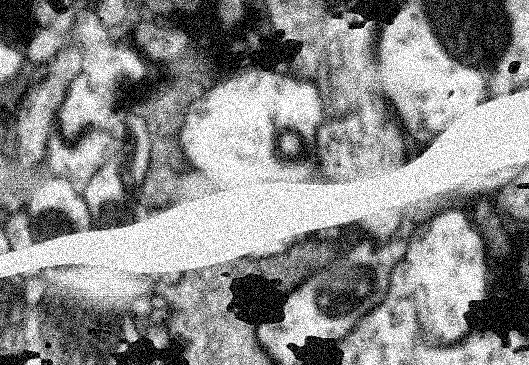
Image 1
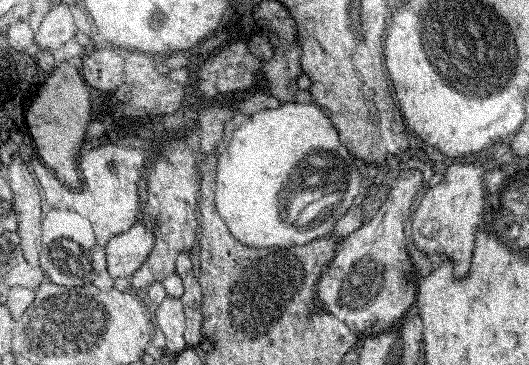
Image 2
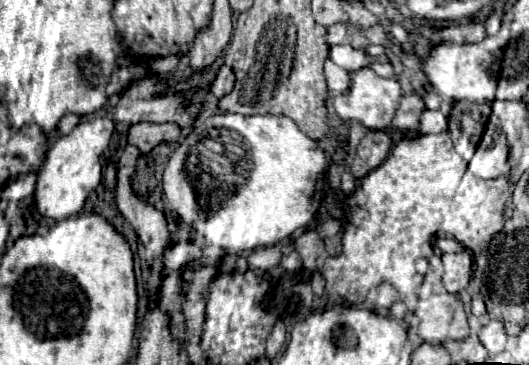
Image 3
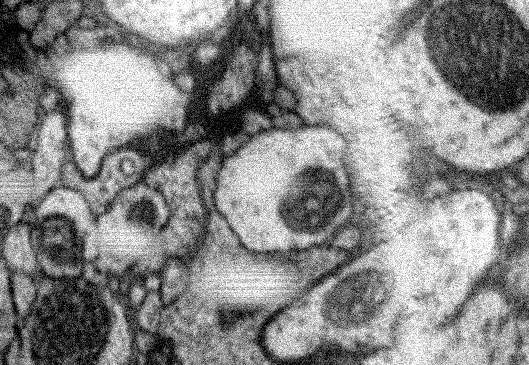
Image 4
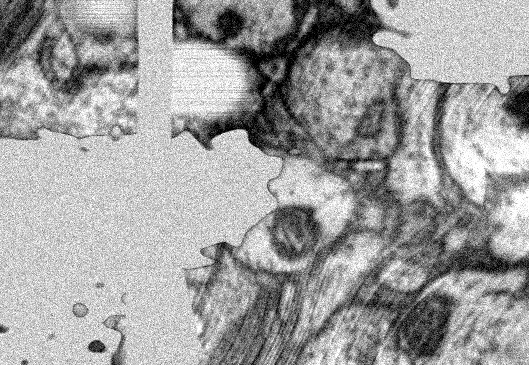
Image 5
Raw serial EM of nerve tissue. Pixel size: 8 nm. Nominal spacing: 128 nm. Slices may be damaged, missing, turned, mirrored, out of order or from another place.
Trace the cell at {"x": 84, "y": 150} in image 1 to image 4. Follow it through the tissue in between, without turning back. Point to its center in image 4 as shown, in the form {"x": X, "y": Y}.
{"x": 102, "y": 190}

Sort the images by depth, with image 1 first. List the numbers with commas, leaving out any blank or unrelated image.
1, 4, 2, 3, 5

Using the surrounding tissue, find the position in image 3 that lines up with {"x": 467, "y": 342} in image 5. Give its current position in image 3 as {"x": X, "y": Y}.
{"x": 36, "y": 65}

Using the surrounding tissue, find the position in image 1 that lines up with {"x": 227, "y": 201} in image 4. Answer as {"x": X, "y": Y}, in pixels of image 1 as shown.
{"x": 206, "y": 142}

